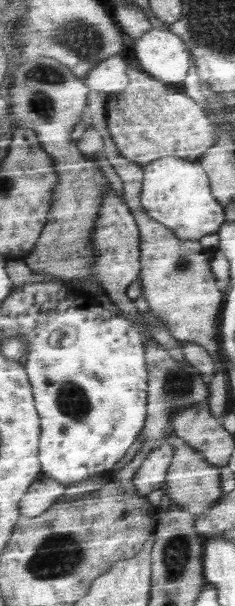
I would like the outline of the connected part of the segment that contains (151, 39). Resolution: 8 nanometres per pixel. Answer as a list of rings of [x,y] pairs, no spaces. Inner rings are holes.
[[[153,29],[136,39],[132,55],[146,72],[157,79],[181,87],[193,67],[188,44],[173,31]]]

